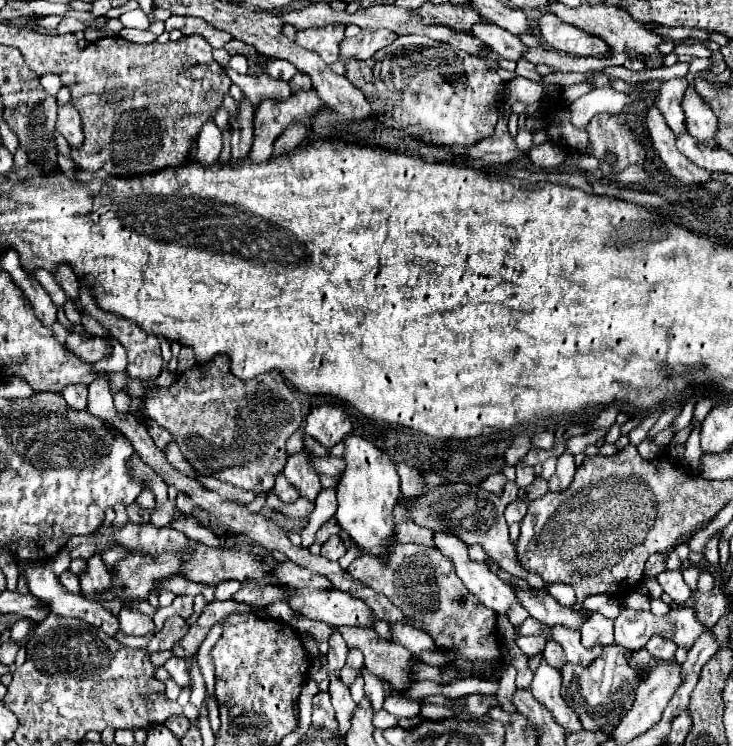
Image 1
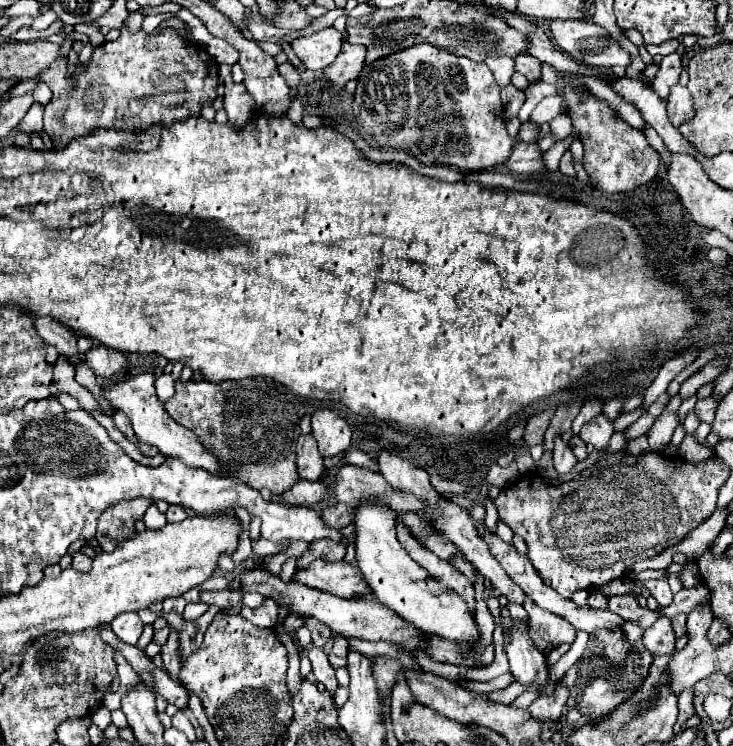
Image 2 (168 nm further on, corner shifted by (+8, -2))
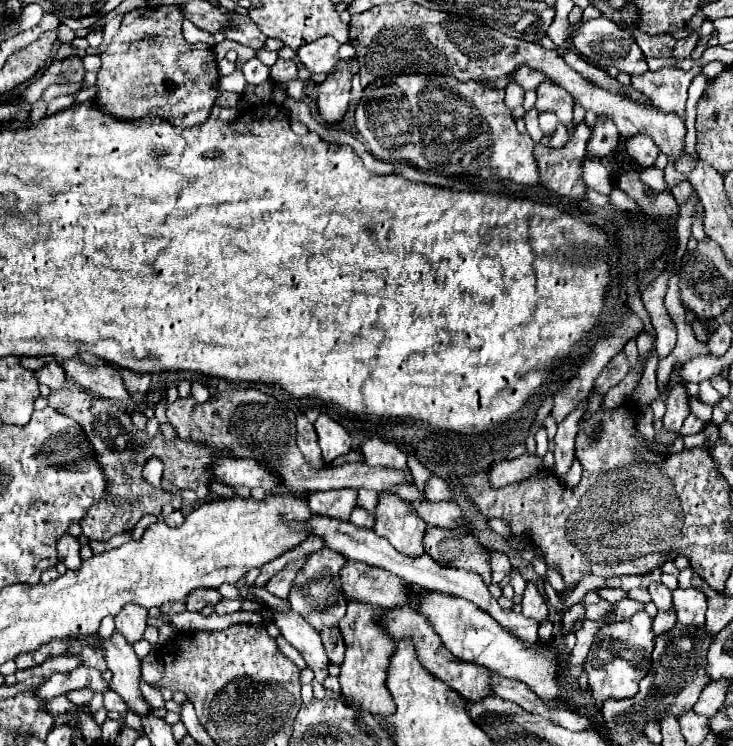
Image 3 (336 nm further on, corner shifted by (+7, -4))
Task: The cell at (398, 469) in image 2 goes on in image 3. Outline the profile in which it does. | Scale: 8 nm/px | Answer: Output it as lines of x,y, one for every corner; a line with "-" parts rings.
369,438
369,440
363,442
361,452
363,452
363,458
365,458
367,466
385,466
385,468
403,470
403,472
409,474
407,454
401,452
393,444
387,444
379,438

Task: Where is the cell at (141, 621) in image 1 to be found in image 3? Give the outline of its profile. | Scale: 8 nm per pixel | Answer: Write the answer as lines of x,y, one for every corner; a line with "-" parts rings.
135,604
123,606
123,610
115,616
115,628
125,636
129,644
135,644
143,638
147,626
147,610

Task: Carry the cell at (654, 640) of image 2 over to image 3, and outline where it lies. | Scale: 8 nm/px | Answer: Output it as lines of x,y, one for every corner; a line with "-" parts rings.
659,610
657,616
653,618
653,634
657,636
659,632
667,632
667,628
675,626
675,610

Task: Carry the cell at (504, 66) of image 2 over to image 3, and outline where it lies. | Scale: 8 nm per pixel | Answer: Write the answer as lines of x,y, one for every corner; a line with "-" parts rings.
527,66
519,68
519,72
513,76
513,82
517,82
523,90
535,90
543,80
545,80
545,76
541,72
535,72

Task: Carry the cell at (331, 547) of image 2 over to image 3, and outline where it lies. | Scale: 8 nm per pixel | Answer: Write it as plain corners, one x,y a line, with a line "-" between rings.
321,548
313,554
307,556
305,566
297,572
291,592
289,592
289,602
291,602
291,610
299,612
317,632
321,632
323,628
329,626
337,626
339,620
345,616
345,606
347,600
343,598
343,590
339,584
339,570
341,566
347,562
347,558
335,550
329,548

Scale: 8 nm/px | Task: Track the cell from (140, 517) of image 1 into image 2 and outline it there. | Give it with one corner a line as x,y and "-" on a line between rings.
138,498
130,502
118,502
102,512
98,518
98,530
96,540
102,546
104,552
110,552
120,544
124,538
130,538
134,532
134,522
140,520
148,506
152,506
154,500

